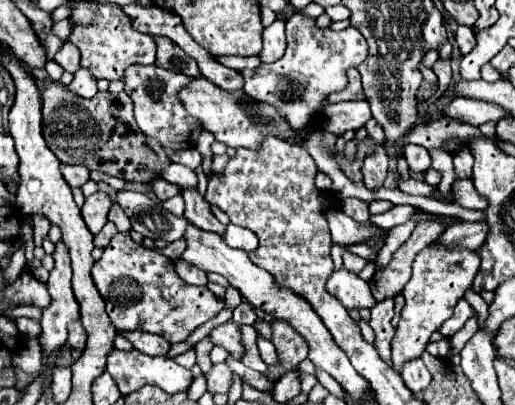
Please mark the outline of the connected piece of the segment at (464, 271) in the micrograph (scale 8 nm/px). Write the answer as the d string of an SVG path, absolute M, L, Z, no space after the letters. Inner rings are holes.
M428 246L417 254L412 265L411 278L402 292L405 298L404 310L392 340L392 368L396 372L400 372L406 362L418 358L424 352L432 332L436 332L440 324L452 316L456 302L474 282L478 268L480 258L476 258L476 252L470 250L448 250L442 246Z

